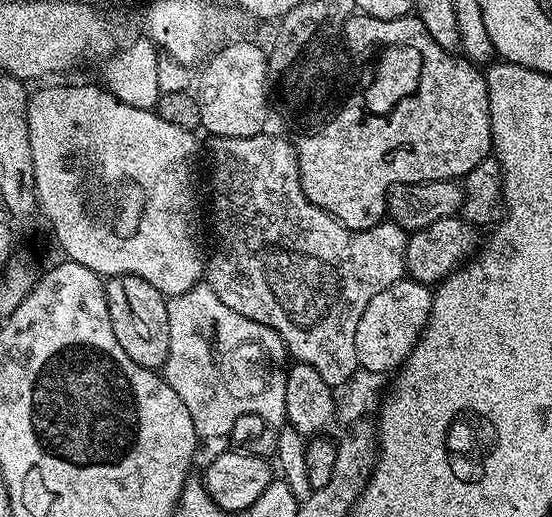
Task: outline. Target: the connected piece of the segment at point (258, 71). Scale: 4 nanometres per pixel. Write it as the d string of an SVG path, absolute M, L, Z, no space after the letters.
M243 39L240 43L228 42L218 48L202 64L203 72L198 72L197 98L200 105L200 128L208 131L208 136L253 137L264 134L269 119L269 100L267 98L266 69L268 52L257 44Z

